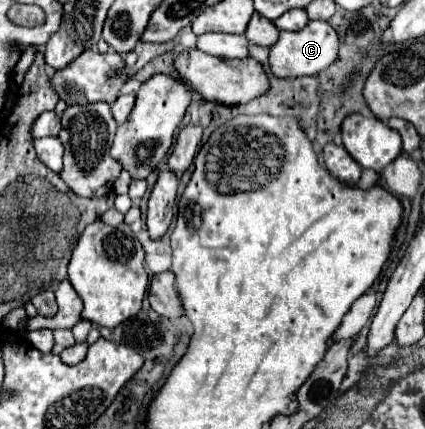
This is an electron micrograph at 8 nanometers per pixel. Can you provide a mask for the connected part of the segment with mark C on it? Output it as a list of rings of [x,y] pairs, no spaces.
[[[309,21],[307,27],[301,31],[281,31],[279,41],[271,47],[269,65],[277,77],[303,77],[303,75],[317,75],[319,71],[327,69],[337,57],[337,33],[331,29],[327,21]]]

